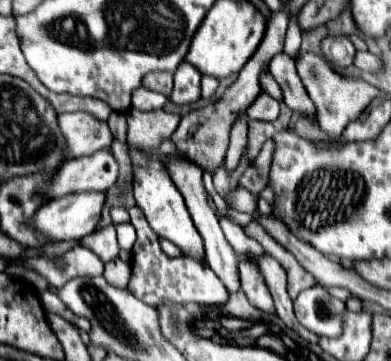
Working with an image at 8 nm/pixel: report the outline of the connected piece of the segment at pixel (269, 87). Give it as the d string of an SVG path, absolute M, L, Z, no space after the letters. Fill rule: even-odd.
M266 68L262 74L260 74L258 82L260 82L262 92L266 92L266 94L274 96L278 102L282 102L282 88L280 88L280 84L274 80L274 76L270 74L270 70L268 70L268 68Z

